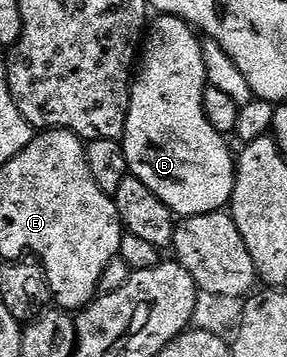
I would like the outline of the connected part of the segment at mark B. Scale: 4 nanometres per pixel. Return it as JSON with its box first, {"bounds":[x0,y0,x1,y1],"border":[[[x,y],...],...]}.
{"bounds":[123,16,235,218],"border":[[[177,16],[156,17],[157,21],[150,23],[147,28],[147,35],[143,40],[143,51],[139,56],[139,71],[132,81],[129,89],[129,109],[125,111],[125,135],[123,137],[123,147],[125,158],[128,164],[128,171],[136,180],[143,182],[147,190],[151,190],[167,207],[173,211],[174,217],[184,218],[186,216],[198,216],[208,212],[220,212],[230,203],[233,197],[233,181],[235,179],[235,156],[229,153],[229,148],[225,145],[226,137],[211,126],[211,122],[205,117],[205,105],[203,103],[203,89],[207,84],[207,69],[203,59],[203,52],[197,49],[198,37],[194,29],[180,20]]]}

